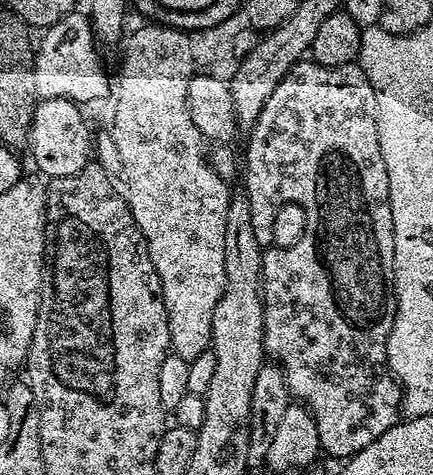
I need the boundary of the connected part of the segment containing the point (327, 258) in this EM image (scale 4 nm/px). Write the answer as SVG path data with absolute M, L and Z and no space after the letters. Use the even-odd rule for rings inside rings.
M304 58L292 66L289 74L285 74L285 78L281 78L281 82L277 82L277 88L269 94L269 98L261 106L257 122L249 129L248 136L251 137L247 140L246 171L248 168L251 172L276 172L283 179L282 195L293 198L294 203L301 205L307 215L305 234L301 234L301 238L296 244L288 248L271 246L263 252L263 278L261 281L263 351L282 368L287 389L291 391L292 397L313 414L313 422L317 422L320 449L326 455L328 452L331 456L350 458L361 450L365 450L365 446L369 446L369 442L377 442L377 438L381 438L381 434L385 434L385 430L389 430L399 423L403 402L401 385L391 375L391 370L387 367L389 330L393 330L393 318L395 317L395 275L393 274L393 250L395 247L393 246L393 214L389 202L389 174L385 170L385 158L381 154L381 142L377 138L375 91L373 86L369 86L369 78L365 78L358 63L330 68L329 66L321 66L310 58ZM322 200L335 212L347 208L347 225L344 228L334 228L331 224L323 224L322 218L319 217L319 203Z

